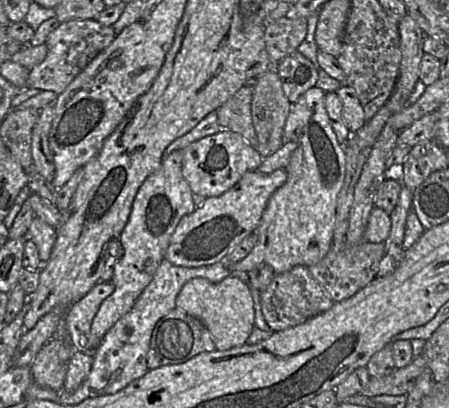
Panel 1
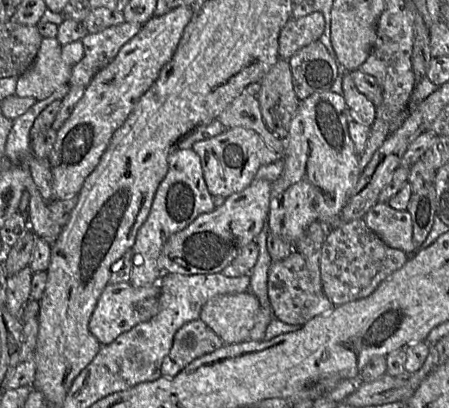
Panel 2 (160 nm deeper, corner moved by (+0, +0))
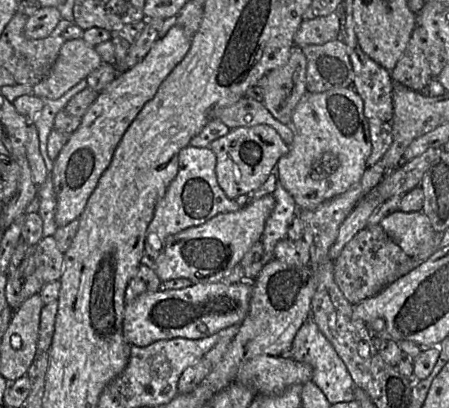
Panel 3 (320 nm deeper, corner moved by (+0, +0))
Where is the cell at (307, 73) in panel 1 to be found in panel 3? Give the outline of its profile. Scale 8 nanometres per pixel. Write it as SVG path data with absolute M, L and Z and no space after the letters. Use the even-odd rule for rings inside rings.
M340 38L324 44L301 48L306 60L306 91L321 93L331 89L352 87L354 72Z

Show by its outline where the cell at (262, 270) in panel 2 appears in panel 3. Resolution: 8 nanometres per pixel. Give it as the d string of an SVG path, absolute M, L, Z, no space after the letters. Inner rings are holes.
M278 180L273 196L275 198L275 205L265 223L260 240L263 245L265 264L267 263L266 259L274 256L276 244L287 237L289 225L296 216L298 217L299 212L292 196L283 188Z

